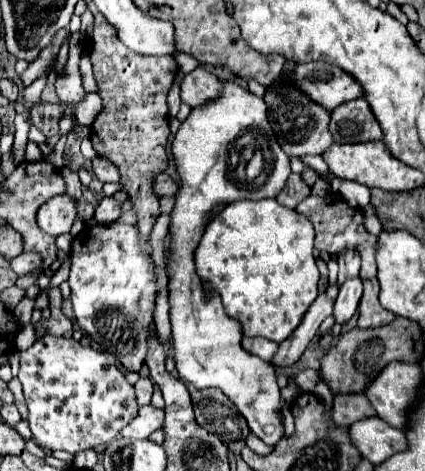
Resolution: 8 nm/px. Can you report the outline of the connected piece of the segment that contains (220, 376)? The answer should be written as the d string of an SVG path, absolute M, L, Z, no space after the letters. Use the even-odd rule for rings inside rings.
M223 83L221 99L207 103L205 107L195 107L191 115L181 123L177 137L173 141L173 157L177 171L181 175L179 191L175 195L177 203L171 213L171 235L173 235L173 255L169 259L169 317L173 331L173 351L177 361L177 371L183 381L193 383L197 389L217 387L233 401L239 413L247 419L249 429L267 445L275 445L283 437L283 405L281 391L275 379L275 369L271 363L249 355L241 347L241 323L231 319L219 295L205 299L205 289L199 275L195 273L193 253L201 239L203 227L209 213L219 203L239 201L239 199L265 199L277 197L291 175L289 157L279 147L271 125L267 121L267 107L261 97L243 91L237 83ZM261 131L269 139L273 151L273 169L267 181L259 189L249 189L245 179L245 161L239 159L235 149L237 137L243 133Z

